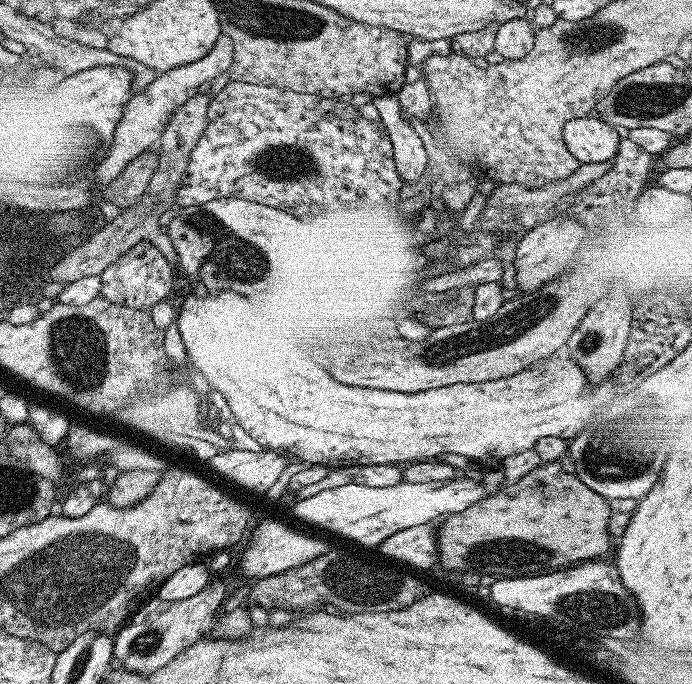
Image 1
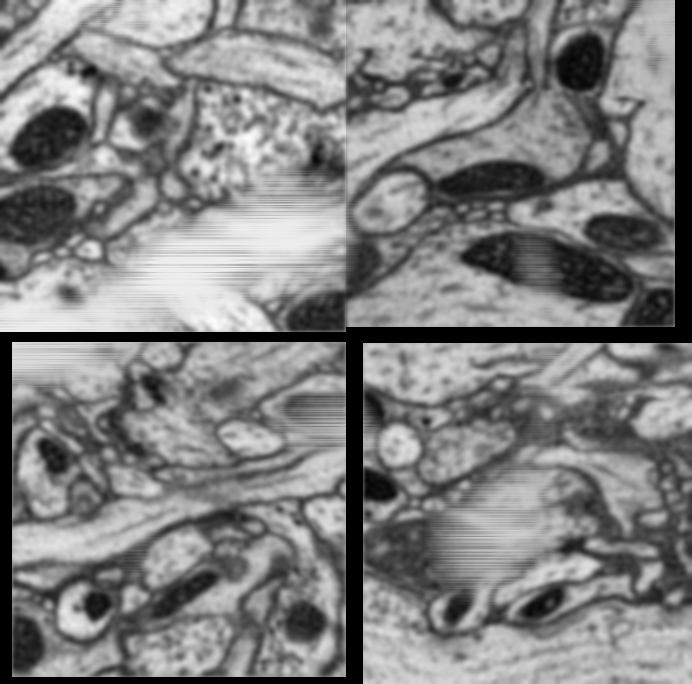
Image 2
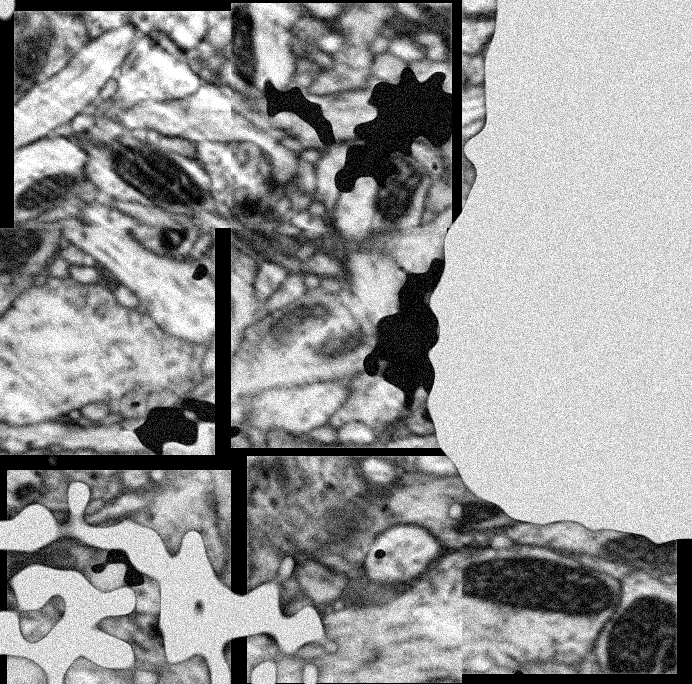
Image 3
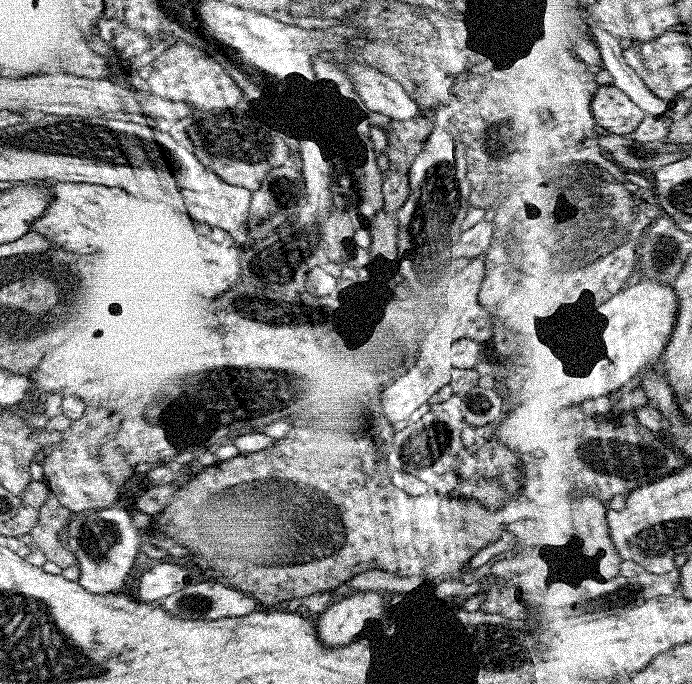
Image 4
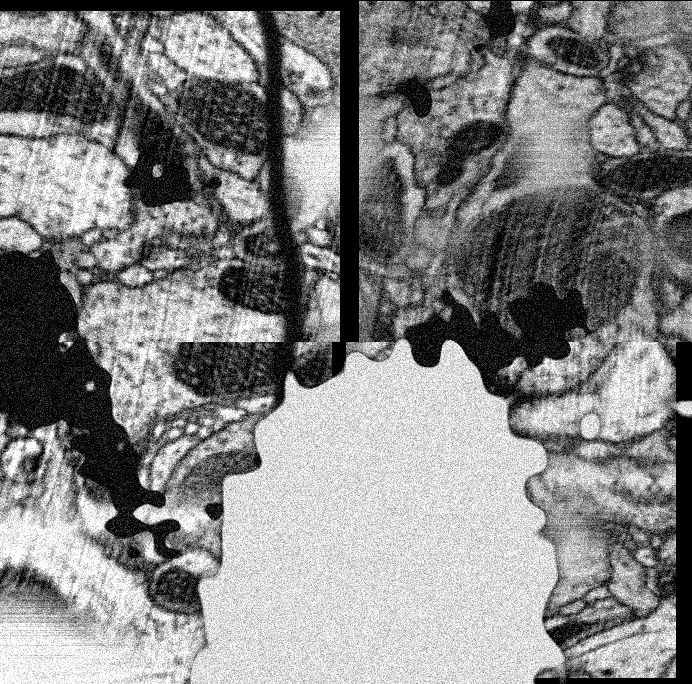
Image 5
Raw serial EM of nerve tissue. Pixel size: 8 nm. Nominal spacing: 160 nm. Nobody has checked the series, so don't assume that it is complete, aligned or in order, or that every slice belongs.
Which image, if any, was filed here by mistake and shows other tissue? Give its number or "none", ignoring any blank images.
none

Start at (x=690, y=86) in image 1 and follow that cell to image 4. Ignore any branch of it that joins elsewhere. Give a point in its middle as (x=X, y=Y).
(x=670, y=66)

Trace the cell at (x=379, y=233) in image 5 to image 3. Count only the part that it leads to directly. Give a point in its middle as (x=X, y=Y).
(x=385, y=202)

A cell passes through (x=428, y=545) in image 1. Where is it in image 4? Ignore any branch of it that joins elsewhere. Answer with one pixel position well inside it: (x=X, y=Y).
(x=339, y=624)

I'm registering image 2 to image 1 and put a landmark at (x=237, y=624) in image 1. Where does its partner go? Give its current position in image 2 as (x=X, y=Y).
(x=630, y=625)

